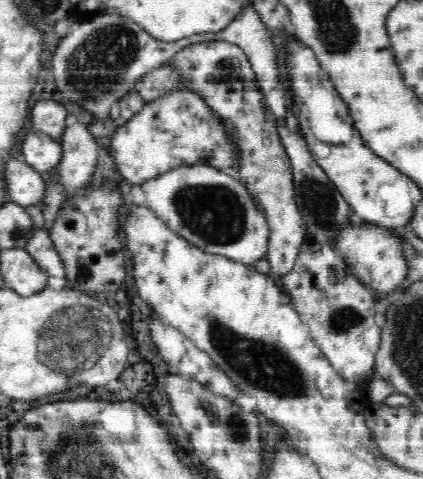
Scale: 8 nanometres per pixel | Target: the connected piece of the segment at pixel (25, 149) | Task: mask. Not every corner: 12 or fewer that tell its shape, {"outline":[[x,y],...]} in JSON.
{"outline":[[29,129],[21,143],[23,161],[41,173],[62,159],[59,140]]}

